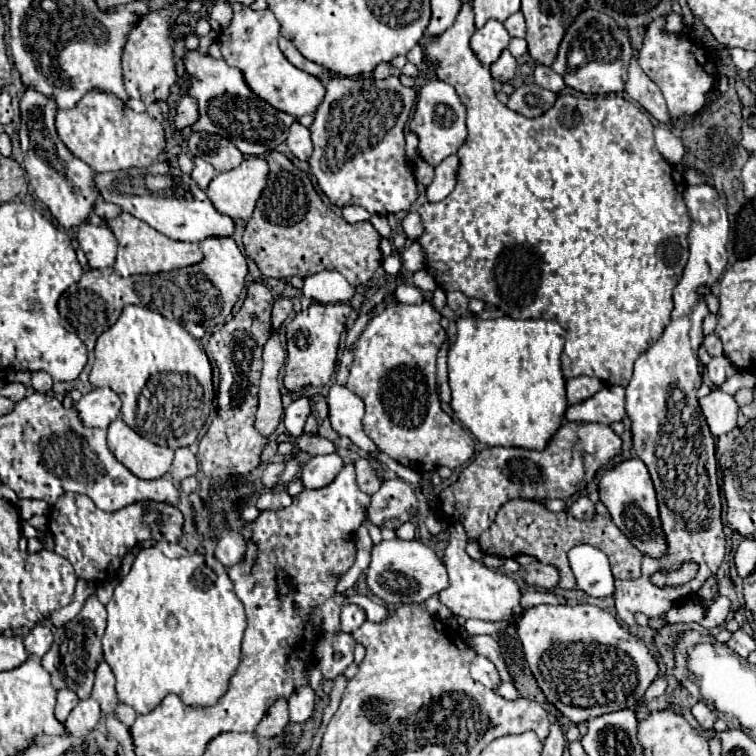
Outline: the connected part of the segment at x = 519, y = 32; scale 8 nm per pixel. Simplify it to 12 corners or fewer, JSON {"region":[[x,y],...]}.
{"region":[[514,13],[504,21],[512,37],[526,37],[522,13]]}

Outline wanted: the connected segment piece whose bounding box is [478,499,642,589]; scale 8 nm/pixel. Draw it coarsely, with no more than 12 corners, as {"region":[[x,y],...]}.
{"region":[[514,499],[478,537],[484,555],[536,557],[576,587],[566,555],[584,543],[616,579],[640,577],[642,553],[608,517],[588,521]]}

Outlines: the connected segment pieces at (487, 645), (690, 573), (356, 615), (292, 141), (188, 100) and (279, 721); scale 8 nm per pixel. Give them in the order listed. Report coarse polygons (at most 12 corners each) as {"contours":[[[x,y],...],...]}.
{"contours":[[[490,635],[466,639],[468,647],[490,659],[502,677],[510,681],[498,643]],[[694,561],[678,569],[657,572],[654,585],[686,585],[698,573]],[[360,605],[342,607],[340,627],[344,633],[356,631],[366,621]],[[294,123],[286,139],[288,149],[300,161],[312,155],[306,127]],[[184,95],[176,107],[176,129],[198,121],[198,101]],[[280,699],[256,727],[268,739],[290,723],[286,701]]]}

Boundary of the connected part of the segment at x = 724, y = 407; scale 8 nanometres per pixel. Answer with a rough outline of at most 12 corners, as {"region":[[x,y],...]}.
{"region":[[714,387],[700,399],[710,431],[718,437],[736,427],[738,403]]}

